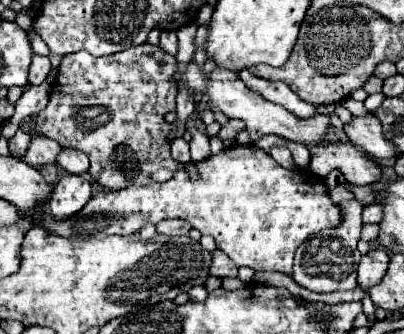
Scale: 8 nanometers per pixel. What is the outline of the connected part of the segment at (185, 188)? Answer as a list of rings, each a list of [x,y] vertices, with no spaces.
[[[232,146],[226,148],[218,156],[208,156],[206,160],[196,164],[200,170],[200,180],[192,182],[186,170],[178,170],[166,182],[152,182],[146,186],[130,186],[124,190],[102,190],[92,196],[88,204],[72,218],[56,220],[50,212],[30,212],[24,218],[34,220],[48,232],[54,232],[62,238],[72,236],[92,236],[92,234],[134,234],[140,226],[150,220],[158,224],[166,218],[184,218],[192,224],[192,228],[208,234],[216,240],[216,246],[232,258],[236,266],[248,266],[252,270],[278,270],[284,274],[292,272],[292,258],[296,248],[312,234],[332,228],[340,224],[340,210],[328,198],[328,188],[324,180],[312,172],[294,172],[282,168],[270,154],[262,152],[256,146]]]

